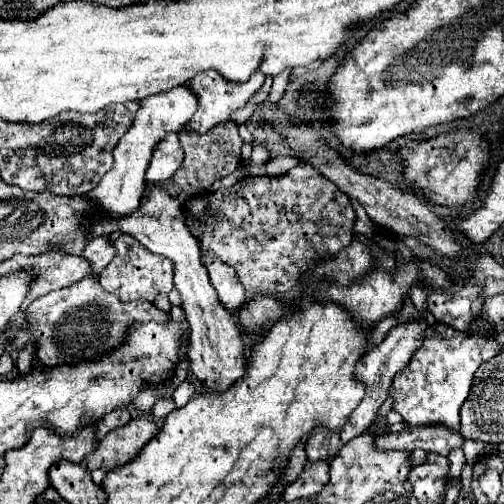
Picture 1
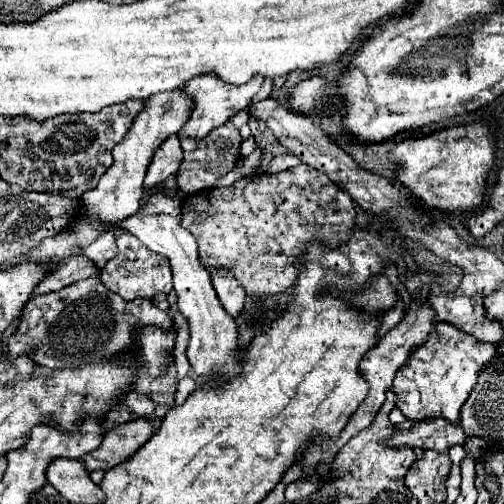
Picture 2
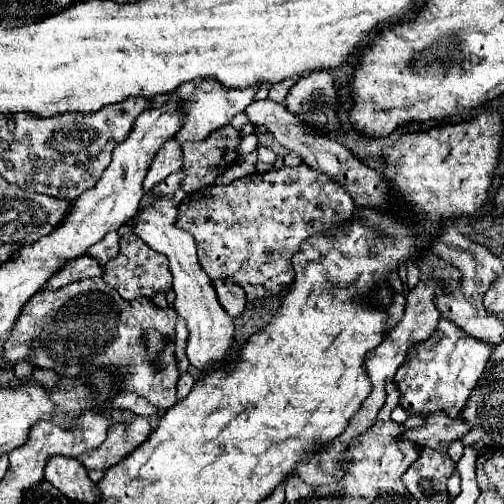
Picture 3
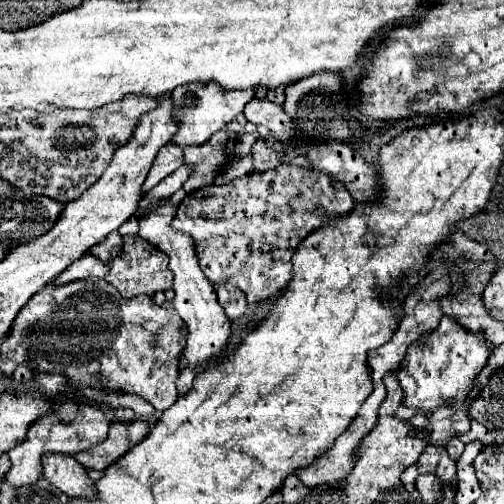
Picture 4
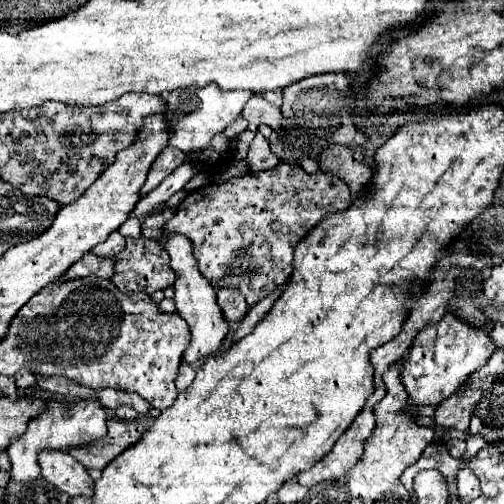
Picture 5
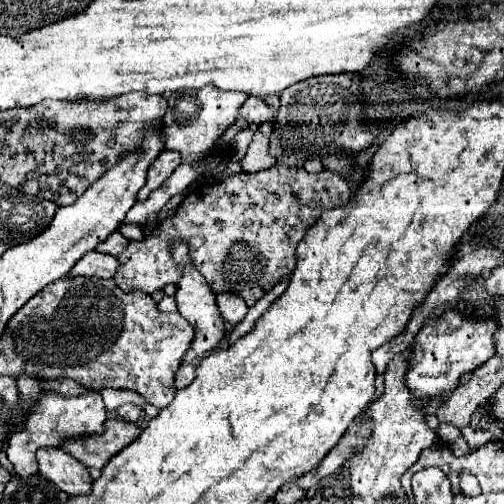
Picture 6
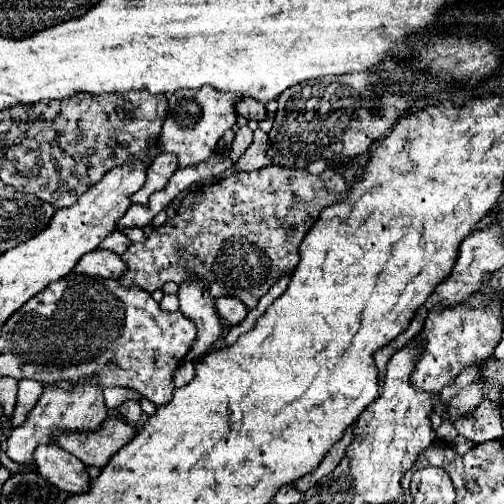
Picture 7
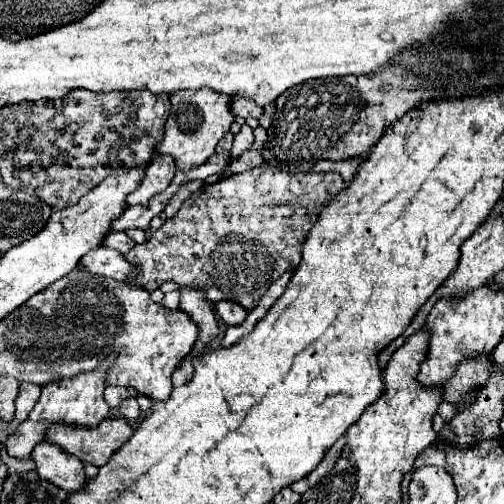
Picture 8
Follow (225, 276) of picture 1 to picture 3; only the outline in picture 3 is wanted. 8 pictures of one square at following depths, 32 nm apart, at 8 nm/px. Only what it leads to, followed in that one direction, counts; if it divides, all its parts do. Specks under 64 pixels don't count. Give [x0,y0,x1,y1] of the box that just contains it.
[214,280,246,318]

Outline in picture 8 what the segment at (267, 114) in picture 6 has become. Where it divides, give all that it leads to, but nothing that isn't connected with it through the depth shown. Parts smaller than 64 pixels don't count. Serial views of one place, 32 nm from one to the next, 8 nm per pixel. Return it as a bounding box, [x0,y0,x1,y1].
[232,98,264,118]

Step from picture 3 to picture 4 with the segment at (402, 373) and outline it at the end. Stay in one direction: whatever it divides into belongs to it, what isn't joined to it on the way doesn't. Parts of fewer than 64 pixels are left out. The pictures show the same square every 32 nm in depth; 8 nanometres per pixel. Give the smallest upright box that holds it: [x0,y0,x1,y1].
[396,316,492,412]

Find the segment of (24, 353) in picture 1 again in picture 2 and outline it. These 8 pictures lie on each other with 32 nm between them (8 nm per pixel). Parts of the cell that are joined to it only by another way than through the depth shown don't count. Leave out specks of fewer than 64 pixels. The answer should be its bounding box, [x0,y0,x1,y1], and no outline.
[14,354,34,374]

